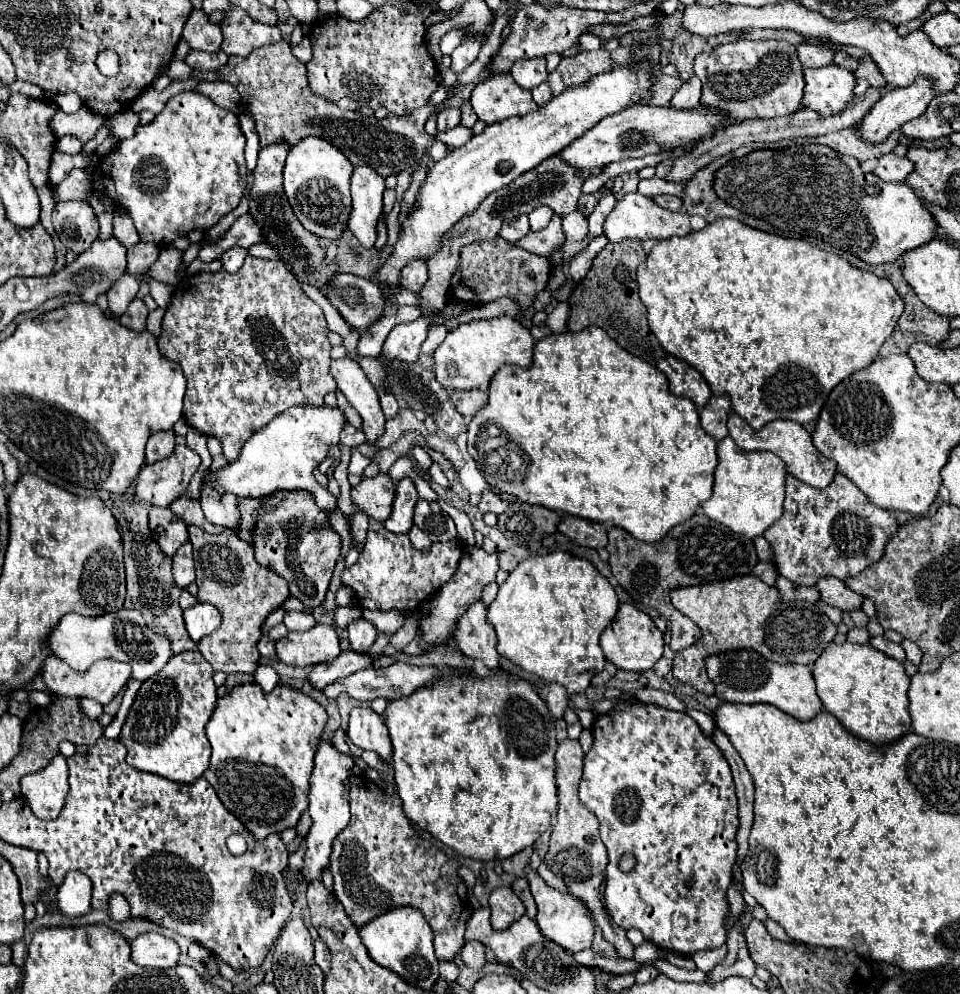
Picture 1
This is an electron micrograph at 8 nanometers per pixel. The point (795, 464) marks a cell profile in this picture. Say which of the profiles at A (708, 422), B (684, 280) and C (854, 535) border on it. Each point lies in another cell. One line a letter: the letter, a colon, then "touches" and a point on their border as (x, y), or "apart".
A: touches (726, 423)
B: touches (766, 423)
C: touches (810, 484)

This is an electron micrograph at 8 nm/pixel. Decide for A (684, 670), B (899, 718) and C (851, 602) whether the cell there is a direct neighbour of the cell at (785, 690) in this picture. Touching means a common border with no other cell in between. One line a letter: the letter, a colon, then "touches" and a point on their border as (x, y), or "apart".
A: touches (751, 649)
B: touches (815, 688)
C: apart

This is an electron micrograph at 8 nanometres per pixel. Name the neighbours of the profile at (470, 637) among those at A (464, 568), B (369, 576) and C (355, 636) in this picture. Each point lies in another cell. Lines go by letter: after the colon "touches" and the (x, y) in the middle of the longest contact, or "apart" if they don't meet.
A: touches (461, 614)
B: apart
C: apart

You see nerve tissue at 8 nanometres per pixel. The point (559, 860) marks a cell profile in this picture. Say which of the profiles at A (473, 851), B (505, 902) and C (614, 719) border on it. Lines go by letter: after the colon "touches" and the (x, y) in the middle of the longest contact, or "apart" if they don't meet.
A: touches (556, 784)
B: apart
C: touches (602, 842)

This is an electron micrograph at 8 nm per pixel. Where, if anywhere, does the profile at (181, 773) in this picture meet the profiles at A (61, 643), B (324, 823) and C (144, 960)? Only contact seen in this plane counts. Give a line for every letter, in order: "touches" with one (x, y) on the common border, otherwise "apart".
A: touches (158, 672)
B: apart
C: apart

